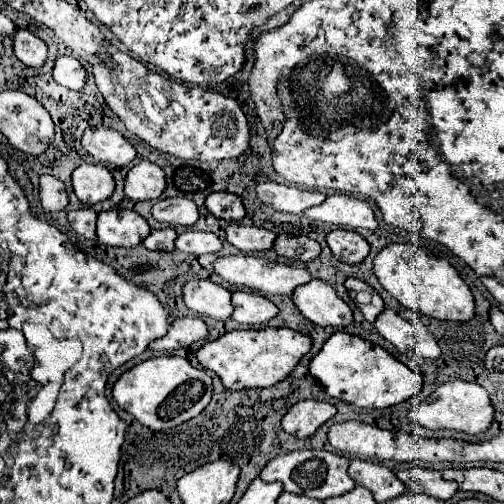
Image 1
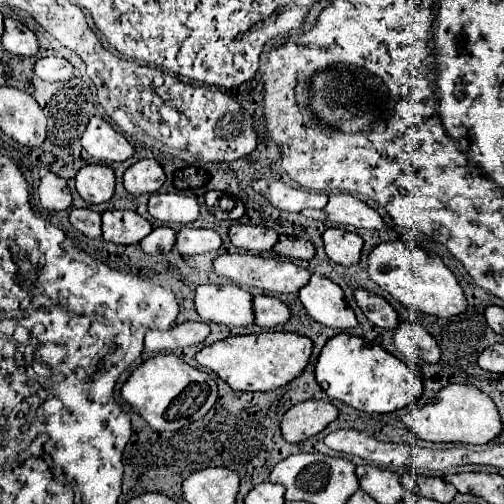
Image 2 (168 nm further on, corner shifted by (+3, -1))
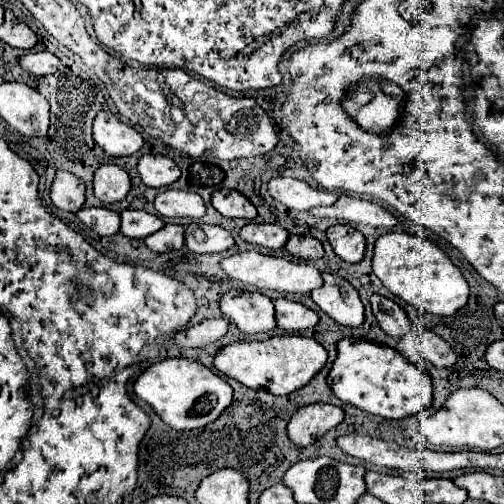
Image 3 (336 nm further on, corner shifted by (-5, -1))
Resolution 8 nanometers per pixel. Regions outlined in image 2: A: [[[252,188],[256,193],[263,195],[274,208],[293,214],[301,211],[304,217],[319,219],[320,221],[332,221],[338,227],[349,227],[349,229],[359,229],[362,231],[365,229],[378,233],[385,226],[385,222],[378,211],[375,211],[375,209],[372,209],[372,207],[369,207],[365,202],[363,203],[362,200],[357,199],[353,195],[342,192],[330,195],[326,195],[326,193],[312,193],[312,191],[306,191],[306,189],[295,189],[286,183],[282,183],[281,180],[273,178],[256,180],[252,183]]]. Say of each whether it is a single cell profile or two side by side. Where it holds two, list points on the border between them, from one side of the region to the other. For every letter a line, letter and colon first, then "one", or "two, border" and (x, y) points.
A: two, border (329, 195), (326, 203), (321, 208), (307, 207), (301, 211)

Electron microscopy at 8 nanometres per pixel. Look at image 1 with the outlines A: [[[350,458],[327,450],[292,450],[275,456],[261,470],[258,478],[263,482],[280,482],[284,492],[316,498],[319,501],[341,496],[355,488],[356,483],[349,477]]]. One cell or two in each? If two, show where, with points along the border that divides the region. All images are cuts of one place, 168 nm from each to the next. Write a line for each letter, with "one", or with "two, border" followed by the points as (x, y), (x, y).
A: one

